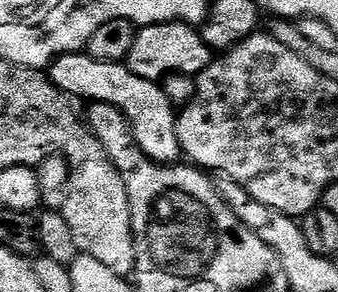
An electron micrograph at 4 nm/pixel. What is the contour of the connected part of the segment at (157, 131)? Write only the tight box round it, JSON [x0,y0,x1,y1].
[47,51,182,163]

